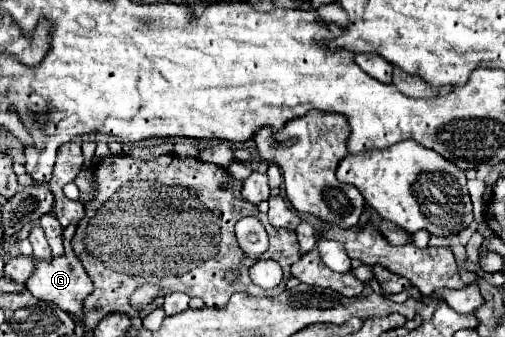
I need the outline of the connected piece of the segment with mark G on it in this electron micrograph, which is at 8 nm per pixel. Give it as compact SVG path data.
M67 242L67 256L61 258L51 258L51 260L36 260L35 270L29 276L29 280L25 282L25 288L39 300L45 302L53 302L59 308L63 308L69 314L77 314L81 318L81 310L83 310L83 298L87 294L91 294L91 280L87 276L87 272L83 270L83 264L79 262L79 258L75 258L71 244Z

